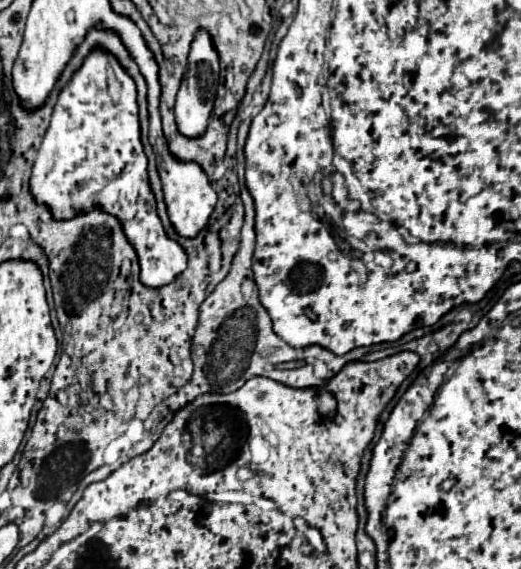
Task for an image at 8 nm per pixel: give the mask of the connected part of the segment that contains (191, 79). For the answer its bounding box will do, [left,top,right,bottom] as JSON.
[176,30,220,138]

